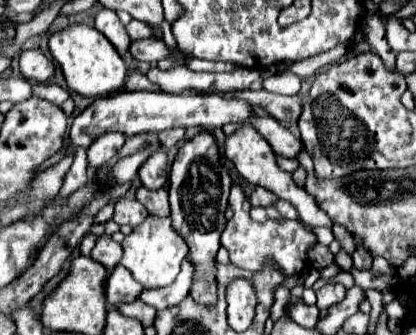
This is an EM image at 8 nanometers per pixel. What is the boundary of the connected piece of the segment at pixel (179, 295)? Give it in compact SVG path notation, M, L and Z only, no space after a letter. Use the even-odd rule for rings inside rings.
M184 259L184 263L182 263L182 271L178 273L178 277L176 277L176 281L174 281L172 285L162 287L162 289L142 291L138 299L144 301L146 305L154 307L156 311L170 309L170 307L178 305L178 301L182 301L182 299L188 295L190 281L192 281L192 273L194 273L194 267L190 265L188 259Z

